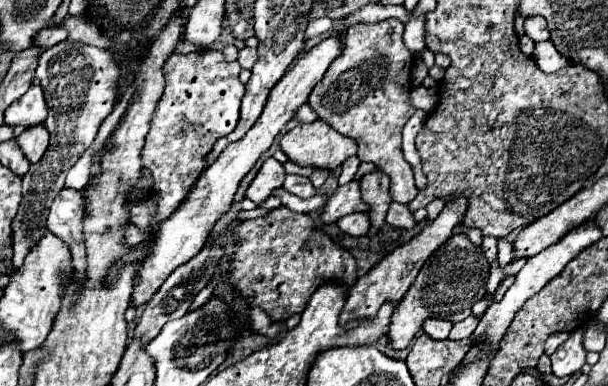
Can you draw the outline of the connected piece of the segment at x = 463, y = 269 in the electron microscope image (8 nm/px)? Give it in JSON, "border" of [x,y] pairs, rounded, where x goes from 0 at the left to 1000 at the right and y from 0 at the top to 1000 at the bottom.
{"border":[[[743,609],[720,650],[704,666],[691,697],[681,738],[671,749],[658,790],[645,811],[645,837],[638,852],[638,883],[645,904],[668,904],[684,863],[694,852],[694,837],[707,821],[737,826],[740,837],[763,832],[773,816],[773,801],[799,759],[803,728],[803,671],[796,650],[773,630],[763,609]]]}

